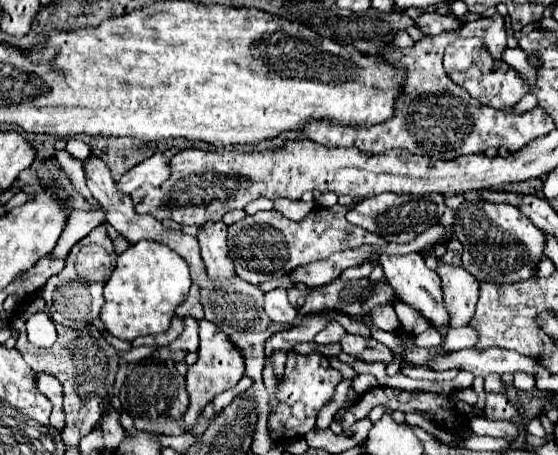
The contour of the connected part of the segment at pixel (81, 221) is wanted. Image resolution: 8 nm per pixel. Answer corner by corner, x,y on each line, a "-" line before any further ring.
73,210
69,214
67,226
57,242
57,246
49,252
55,254
55,258
65,258
69,254
69,250
73,248
75,242
79,242
85,234
89,234
95,226
99,226
103,222
103,212
95,210
95,212
81,212
81,210

